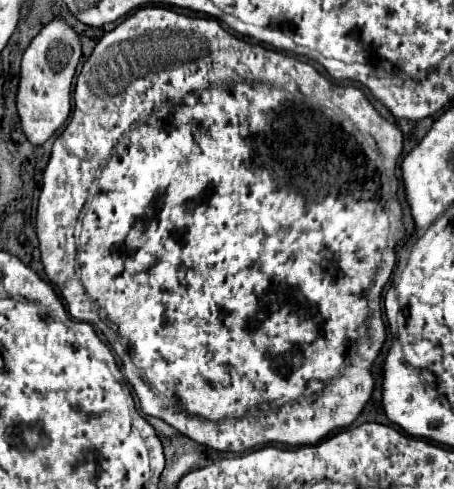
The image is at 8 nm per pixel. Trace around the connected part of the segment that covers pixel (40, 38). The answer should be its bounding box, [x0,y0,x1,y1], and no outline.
[17,18,81,146]

